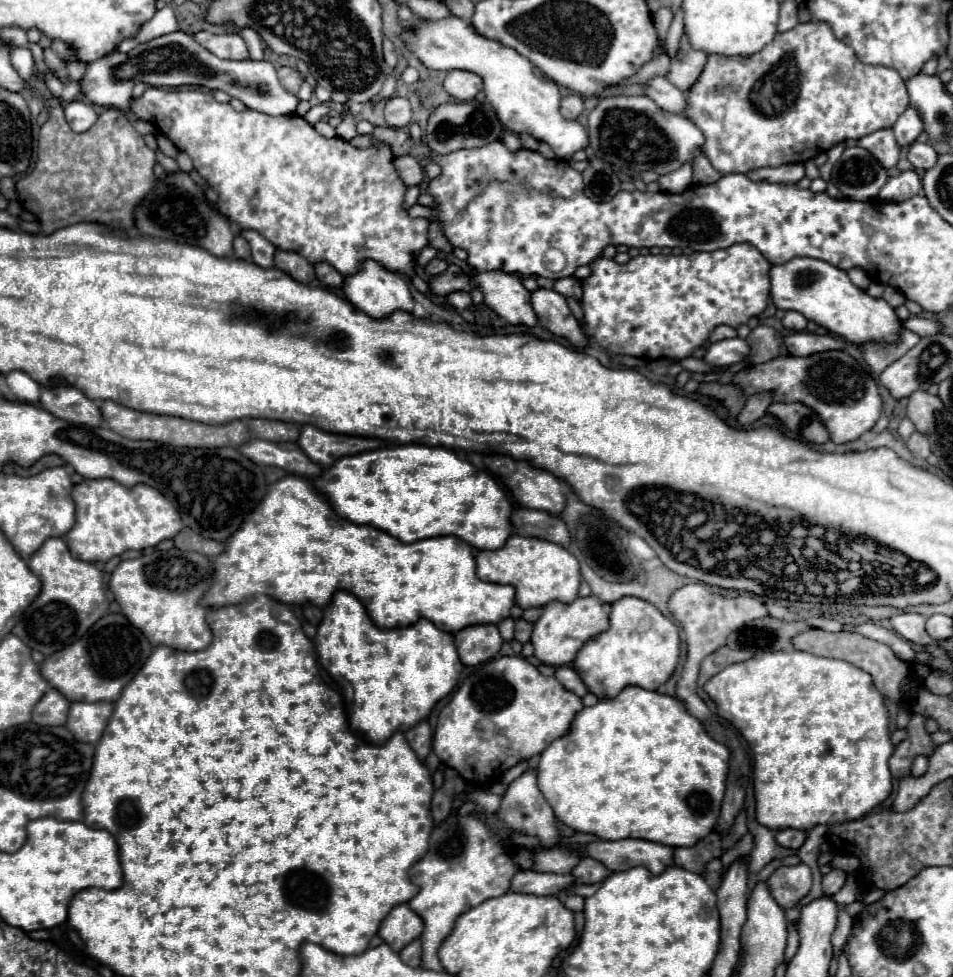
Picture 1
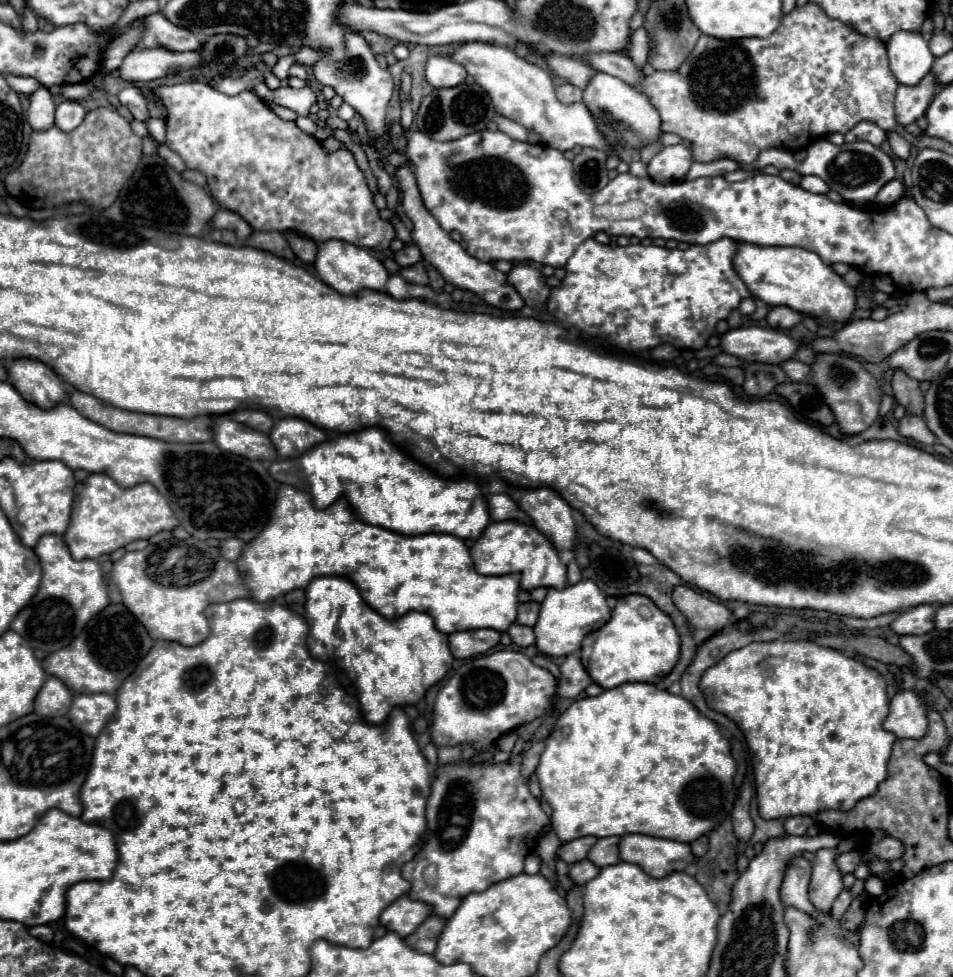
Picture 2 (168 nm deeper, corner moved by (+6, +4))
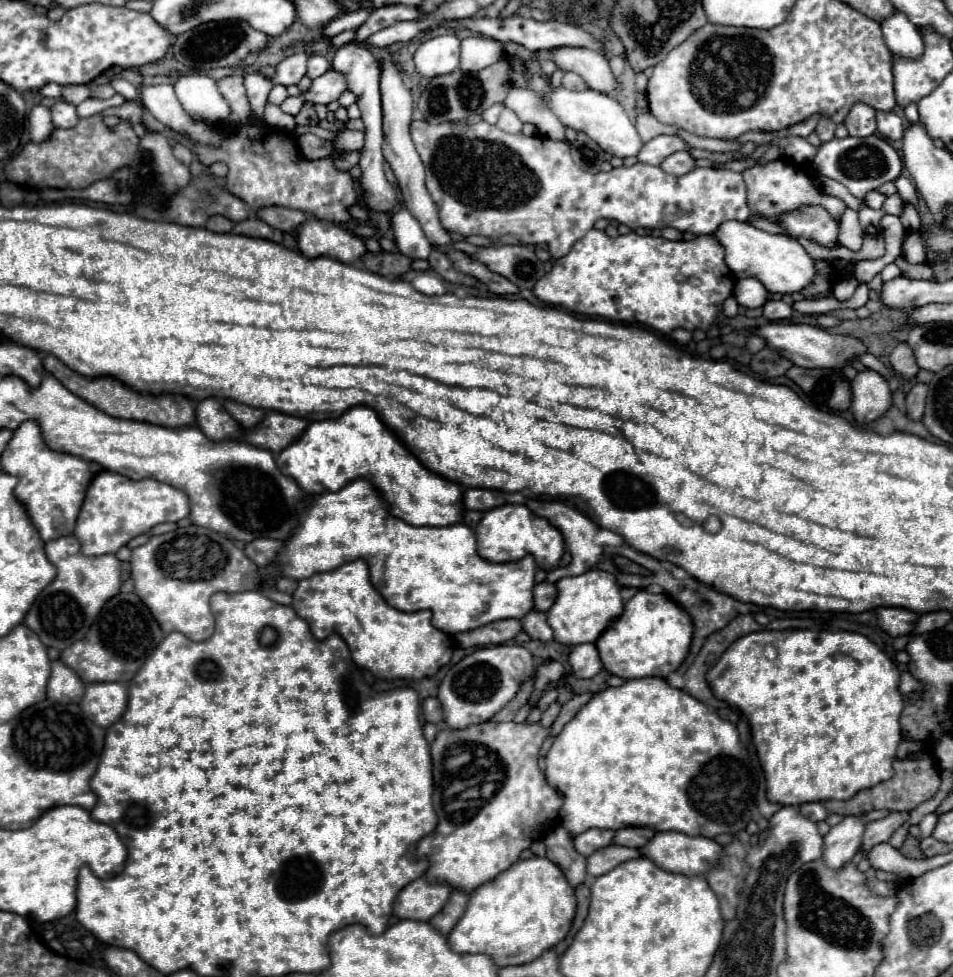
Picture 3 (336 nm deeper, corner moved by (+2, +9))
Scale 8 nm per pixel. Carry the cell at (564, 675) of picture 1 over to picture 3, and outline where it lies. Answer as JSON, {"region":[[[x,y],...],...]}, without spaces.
{"region":[[[584,643],[584,645],[572,647],[570,665],[574,669],[574,675],[578,675],[582,679],[594,677],[602,669],[602,661],[600,661],[596,645],[594,643]]]}

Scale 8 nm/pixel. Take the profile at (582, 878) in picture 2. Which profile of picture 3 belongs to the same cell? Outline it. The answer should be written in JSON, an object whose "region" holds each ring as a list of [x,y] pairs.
{"region":[[[608,845],[596,853],[592,853],[588,857],[588,875],[598,877],[604,875],[608,871],[612,871],[618,863],[622,863],[624,859],[636,859],[640,857],[640,849],[632,849],[632,847],[622,847],[622,845]]]}

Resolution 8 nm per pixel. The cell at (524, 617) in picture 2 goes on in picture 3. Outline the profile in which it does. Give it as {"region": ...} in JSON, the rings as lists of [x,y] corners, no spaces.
{"region":[[[542,581],[534,587],[534,605],[538,611],[548,611],[556,599],[556,583]]]}

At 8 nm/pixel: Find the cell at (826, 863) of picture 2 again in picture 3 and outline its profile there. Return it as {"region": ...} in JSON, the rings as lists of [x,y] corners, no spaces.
{"region":[[[848,815],[834,825],[824,837],[824,863],[832,869],[840,869],[844,863],[848,863],[862,845],[864,829],[866,821],[862,815]]]}

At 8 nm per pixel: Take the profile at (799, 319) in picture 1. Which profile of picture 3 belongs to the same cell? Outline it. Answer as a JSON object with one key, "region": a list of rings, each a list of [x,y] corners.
{"region":[[[768,301],[764,305],[764,313],[762,313],[768,321],[782,321],[788,319],[792,315],[792,307],[784,301]]]}

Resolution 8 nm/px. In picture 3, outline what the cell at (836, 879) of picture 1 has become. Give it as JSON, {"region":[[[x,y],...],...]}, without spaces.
{"region":[[[894,811],[894,813],[890,813],[884,819],[868,823],[864,839],[862,839],[862,847],[872,849],[874,845],[888,841],[892,831],[896,831],[900,825],[904,825],[908,821],[908,817],[910,817],[910,813],[906,813],[906,811]]]}

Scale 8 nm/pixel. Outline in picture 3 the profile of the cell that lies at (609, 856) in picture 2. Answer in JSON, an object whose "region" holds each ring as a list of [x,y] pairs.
{"region":[[[624,827],[620,831],[616,831],[614,843],[616,845],[624,845],[624,847],[644,847],[650,839],[654,837],[654,831],[650,833],[650,829],[646,827]]]}

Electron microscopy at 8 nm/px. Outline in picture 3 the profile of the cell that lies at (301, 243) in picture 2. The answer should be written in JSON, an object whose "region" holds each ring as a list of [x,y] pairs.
{"region":[[[276,205],[262,207],[262,209],[254,211],[254,215],[258,219],[262,219],[264,223],[268,223],[270,227],[286,231],[286,233],[294,233],[294,229],[306,219],[306,215],[302,211],[288,209],[288,207],[276,207]]]}

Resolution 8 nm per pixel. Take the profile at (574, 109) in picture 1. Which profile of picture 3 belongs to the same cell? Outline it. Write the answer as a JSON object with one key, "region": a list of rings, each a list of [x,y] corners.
{"region":[[[564,73],[564,77],[562,77],[562,87],[566,87],[566,89],[576,89],[576,91],[584,91],[584,89],[588,89],[588,85],[586,85],[586,81],[578,75],[578,73]]]}

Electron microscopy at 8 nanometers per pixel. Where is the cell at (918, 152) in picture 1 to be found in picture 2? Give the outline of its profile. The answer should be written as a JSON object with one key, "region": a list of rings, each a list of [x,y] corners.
{"region":[[[890,132],[890,134],[888,134],[888,142],[890,142],[890,146],[892,146],[892,152],[894,152],[898,158],[908,160],[910,150],[912,150],[912,144],[910,144],[902,134]]]}

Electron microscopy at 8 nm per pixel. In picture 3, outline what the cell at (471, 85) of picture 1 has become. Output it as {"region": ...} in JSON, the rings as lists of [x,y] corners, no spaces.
{"region":[[[456,35],[432,37],[420,43],[420,47],[414,53],[414,65],[418,73],[422,73],[428,79],[432,75],[446,75],[448,71],[456,71],[458,59],[460,59],[460,39]]]}

